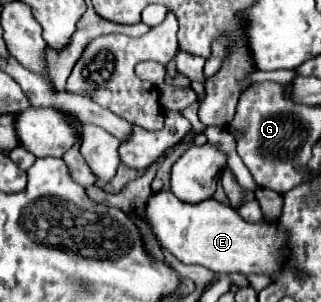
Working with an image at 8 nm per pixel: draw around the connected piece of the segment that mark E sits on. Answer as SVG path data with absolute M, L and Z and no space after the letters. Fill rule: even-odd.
M171 191L153 193L143 207L151 237L185 265L203 265L213 273L267 273L273 275L283 261L285 235L277 231L277 221L247 223L229 205L215 199L185 203Z

